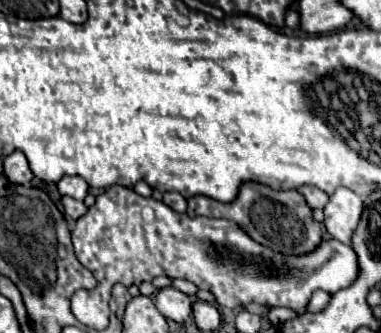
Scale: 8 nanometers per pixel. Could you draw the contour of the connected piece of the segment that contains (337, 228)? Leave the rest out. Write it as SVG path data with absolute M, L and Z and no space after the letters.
M338 187L336 193L330 195L328 205L324 207L326 215L324 225L334 239L350 245L352 235L360 223L362 211L364 211L362 197L348 187Z

